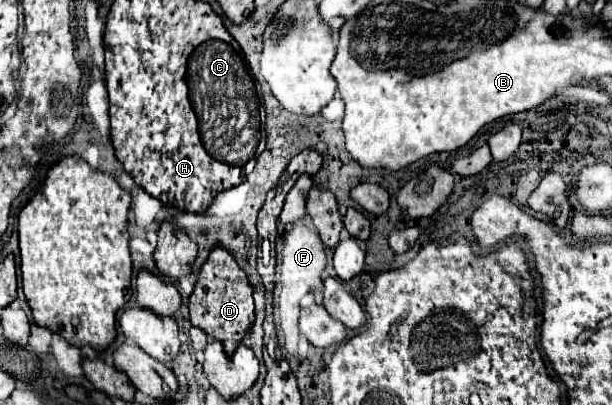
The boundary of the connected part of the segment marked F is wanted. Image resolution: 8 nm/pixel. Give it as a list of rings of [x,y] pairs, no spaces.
[[[297,221],[289,235],[285,237],[283,245],[283,263],[281,263],[281,295],[279,295],[279,315],[281,315],[281,329],[285,335],[285,351],[297,357],[297,343],[299,343],[299,301],[307,293],[315,295],[315,303],[323,303],[323,269],[327,263],[325,245],[317,233],[313,233],[303,221]]]

